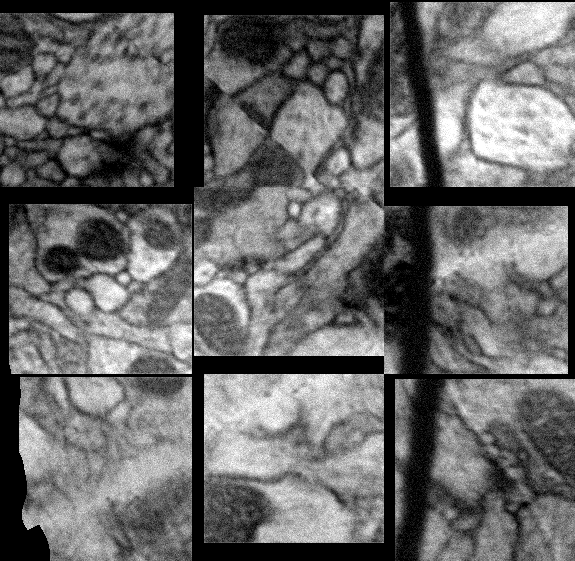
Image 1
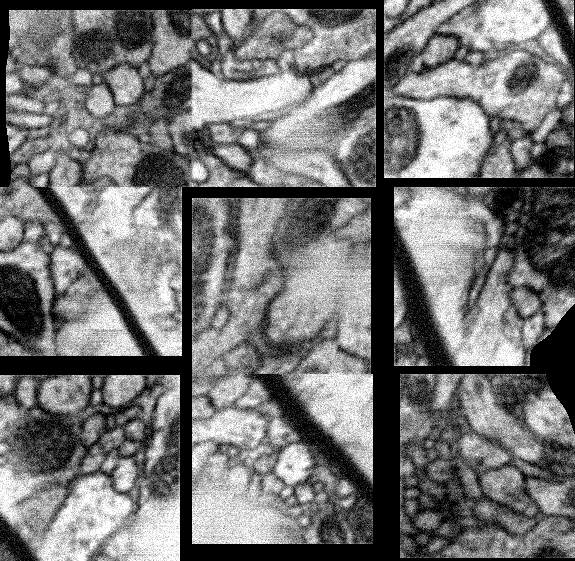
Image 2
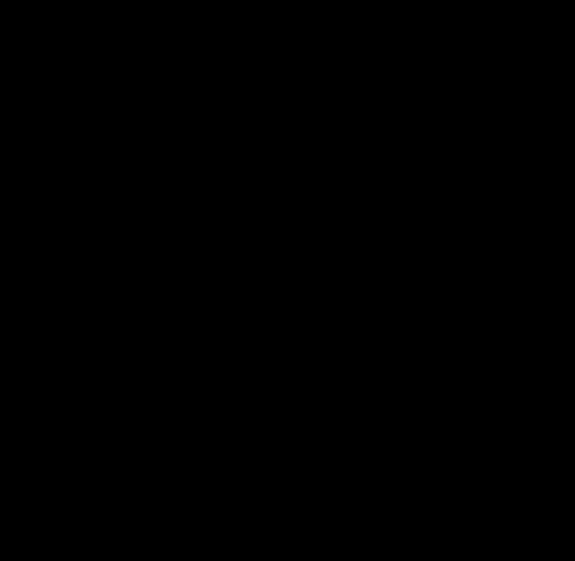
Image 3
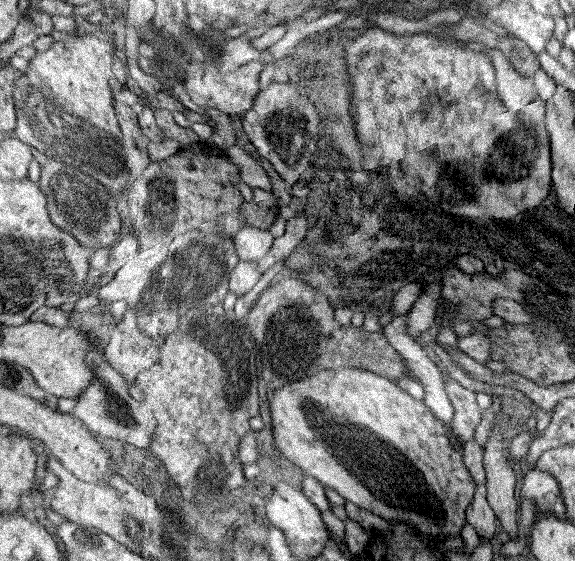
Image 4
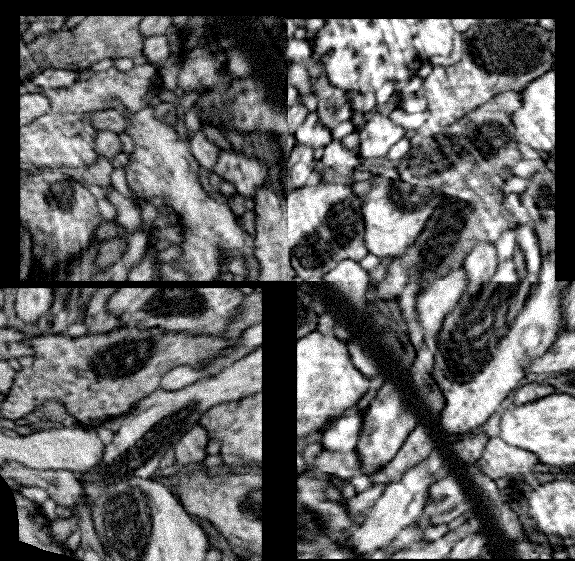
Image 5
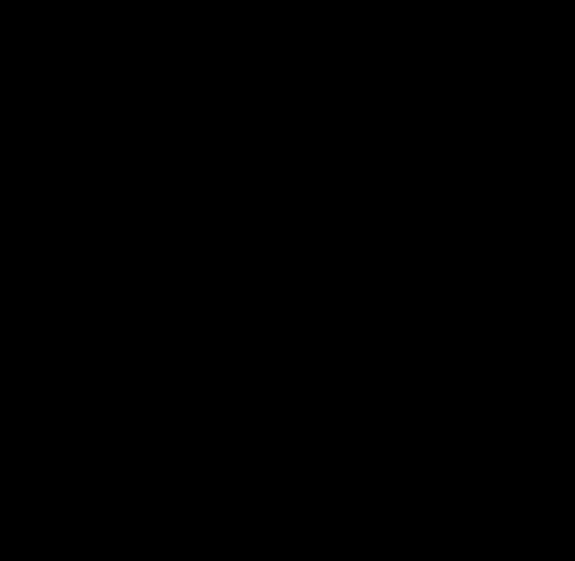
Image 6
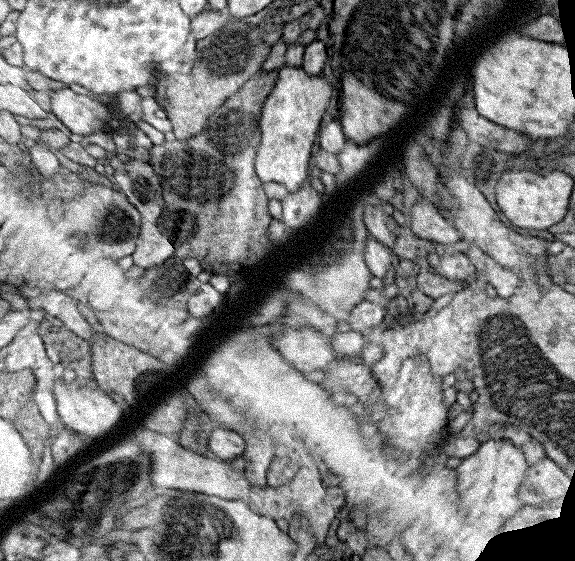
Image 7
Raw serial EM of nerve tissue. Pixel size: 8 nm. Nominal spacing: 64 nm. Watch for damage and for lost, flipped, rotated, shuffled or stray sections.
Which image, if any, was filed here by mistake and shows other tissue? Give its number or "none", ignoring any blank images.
4

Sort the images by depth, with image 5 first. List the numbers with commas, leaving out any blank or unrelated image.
5, 2, 1, 7

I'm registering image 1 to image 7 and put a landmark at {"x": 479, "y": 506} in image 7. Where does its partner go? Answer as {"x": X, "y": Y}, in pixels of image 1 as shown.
{"x": 540, "y": 552}

